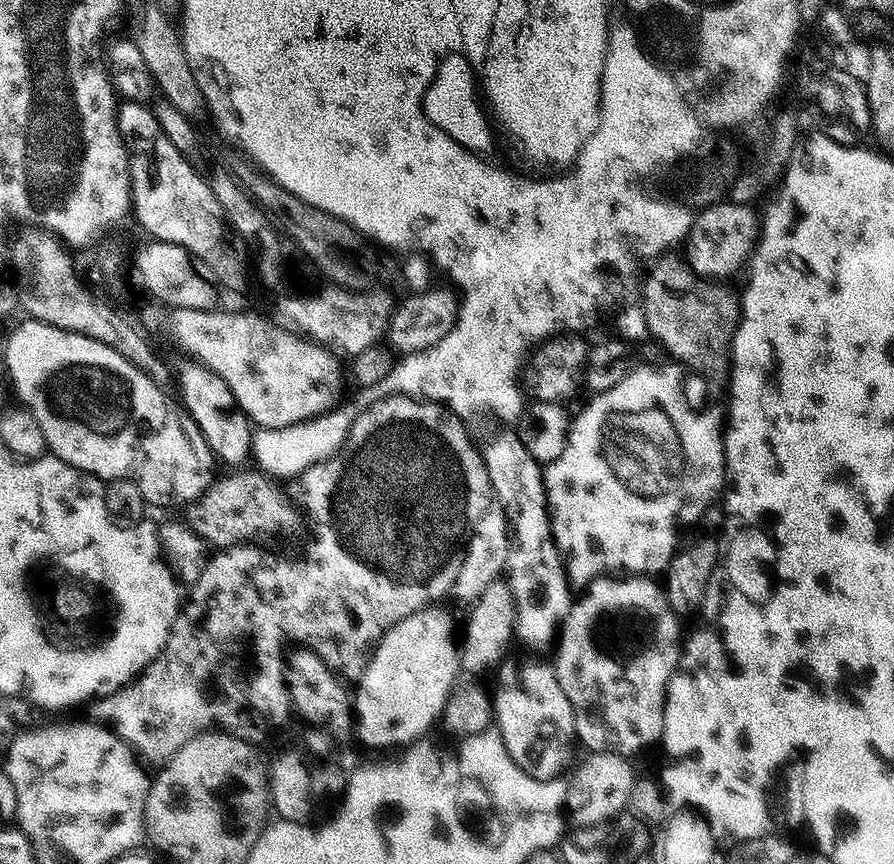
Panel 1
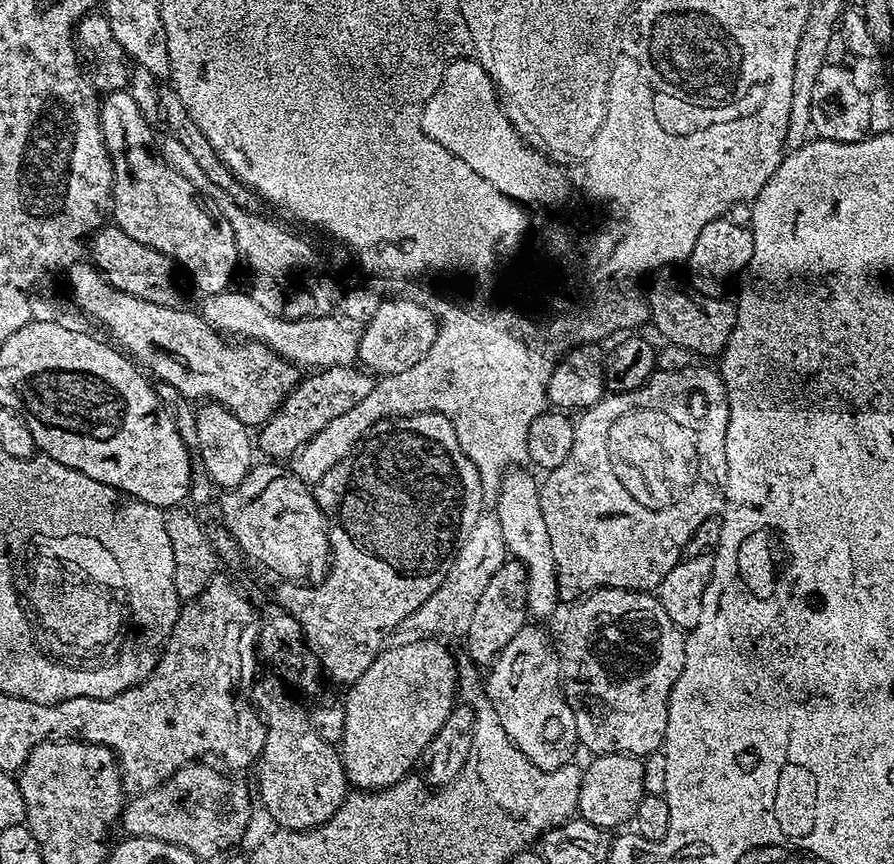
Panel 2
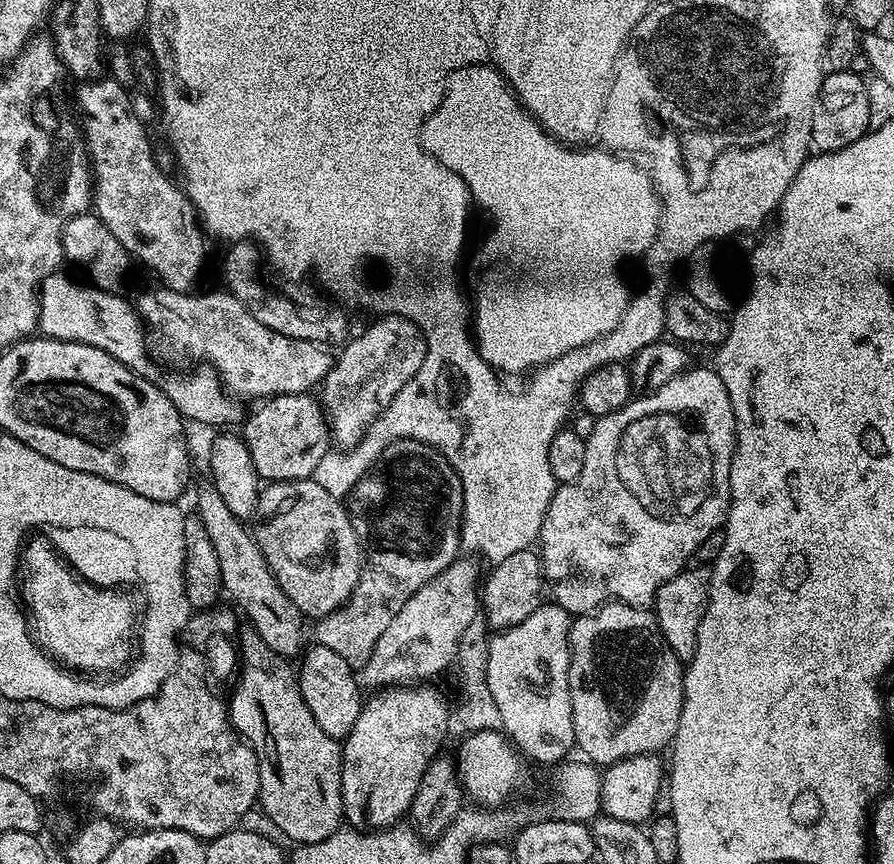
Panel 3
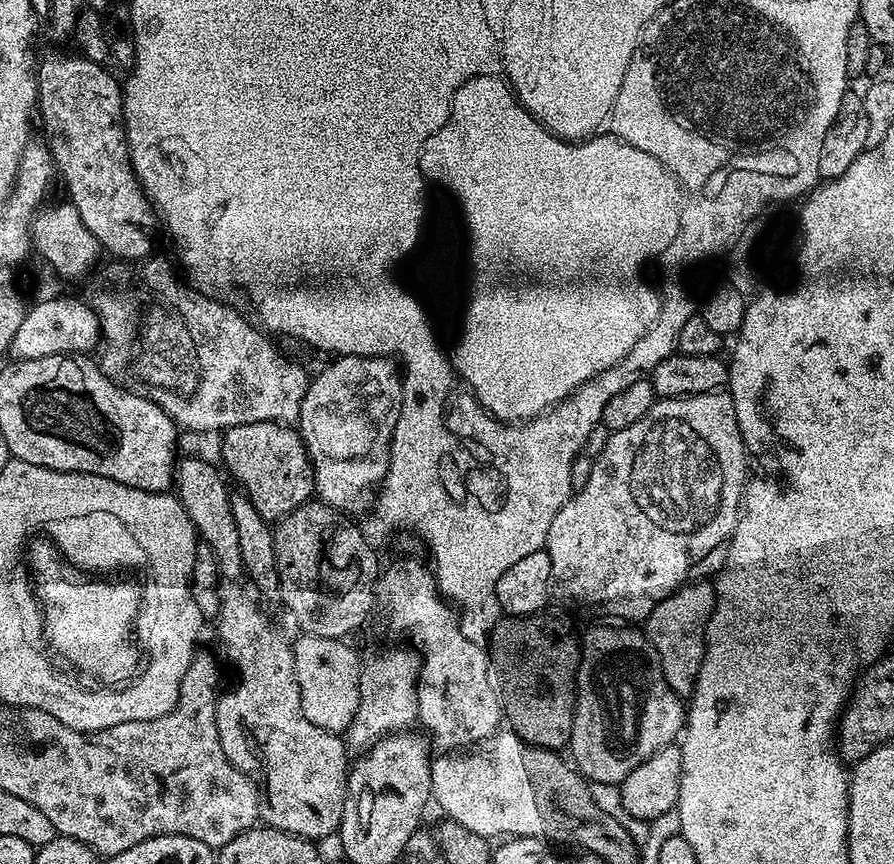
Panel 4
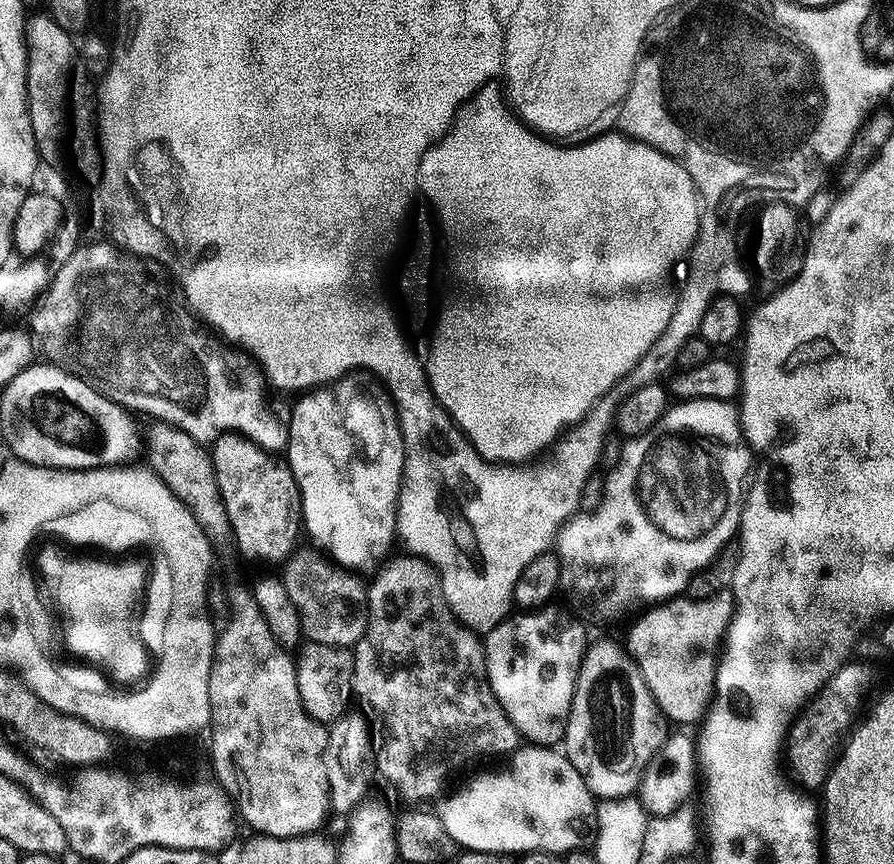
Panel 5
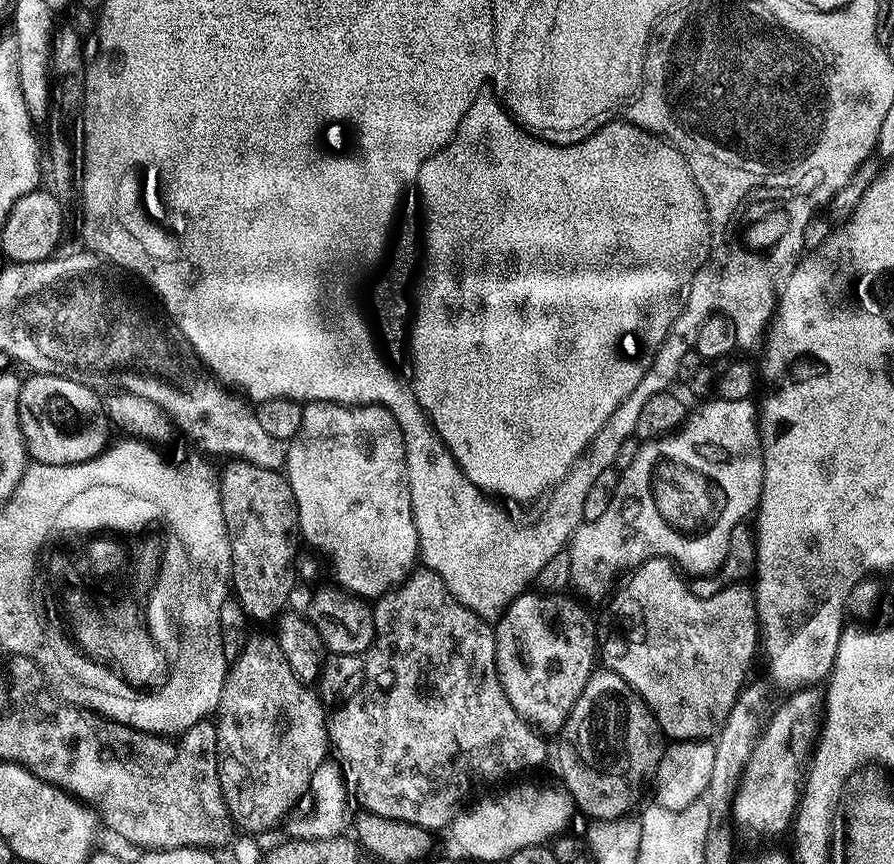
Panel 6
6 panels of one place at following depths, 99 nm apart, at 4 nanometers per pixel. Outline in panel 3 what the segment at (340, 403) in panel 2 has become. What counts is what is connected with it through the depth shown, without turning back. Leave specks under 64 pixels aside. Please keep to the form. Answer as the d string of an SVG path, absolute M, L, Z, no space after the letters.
M299 392L298 394L286 394L265 399L257 412L249 411L243 421L242 439L244 445L250 450L250 458L256 473L261 481L274 480L306 480L316 475L318 462L330 450L330 428L326 423L324 409L315 395Z

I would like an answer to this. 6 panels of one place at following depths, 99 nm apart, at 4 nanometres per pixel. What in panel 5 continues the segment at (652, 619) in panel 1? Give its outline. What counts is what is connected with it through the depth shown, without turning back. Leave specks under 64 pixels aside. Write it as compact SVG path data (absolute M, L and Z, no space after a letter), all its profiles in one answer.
M596 640L587 645L584 650L584 657L580 663L580 673L576 679L576 689L574 690L574 698L572 699L572 709L568 715L568 725L564 728L564 738L562 741L562 751L568 756L570 762L574 764L575 770L585 780L586 786L592 794L600 800L616 800L620 796L633 795L639 789L640 780L644 777L646 766L652 759L656 757L656 751L664 745L665 740L670 735L670 724L666 719L664 711L658 707L656 700L650 694L650 686L646 686L646 678L642 676L642 670L631 654L628 653L627 647L623 643L620 644L616 640Z

